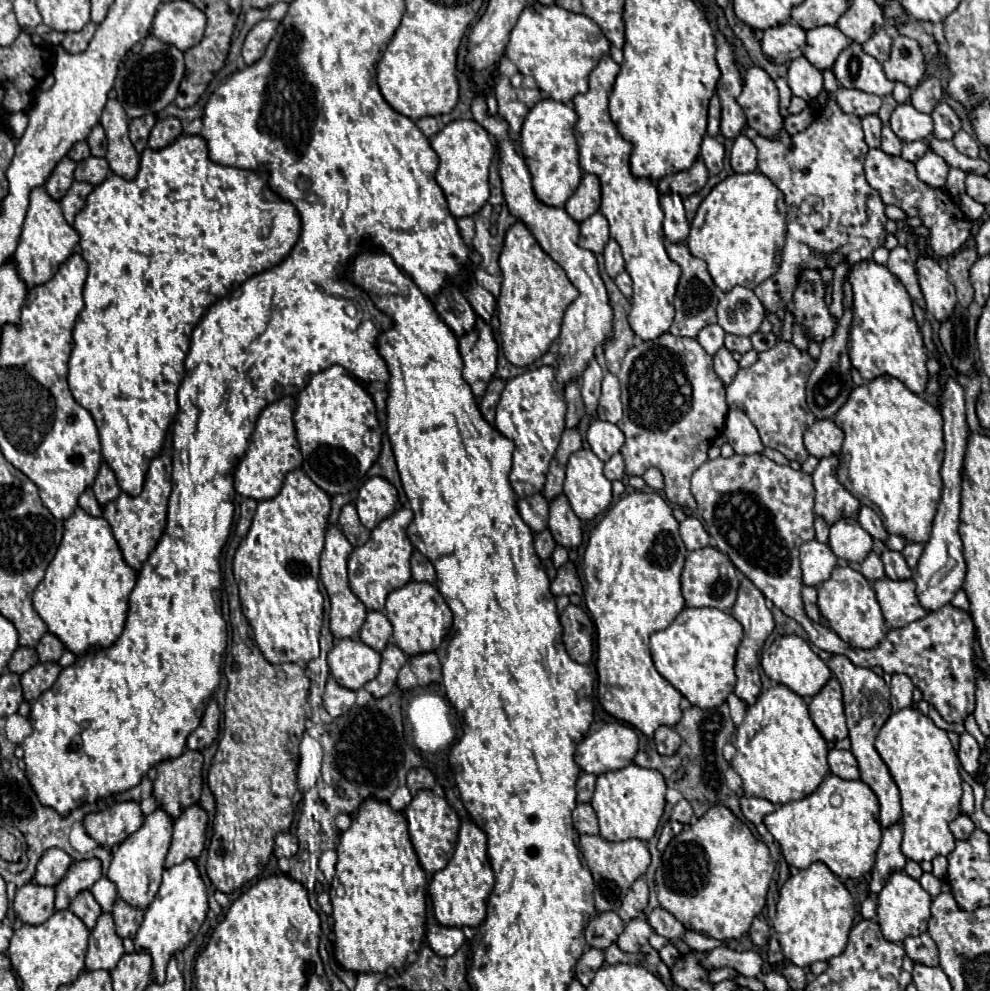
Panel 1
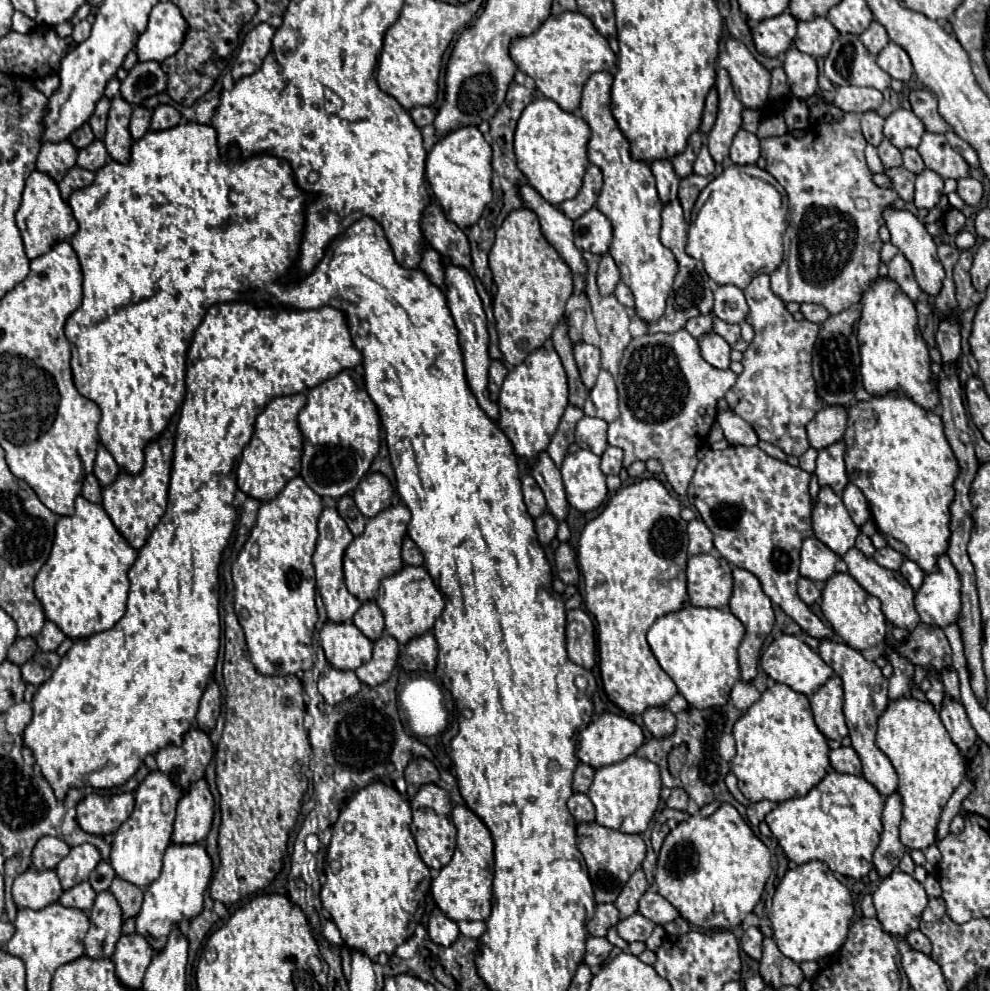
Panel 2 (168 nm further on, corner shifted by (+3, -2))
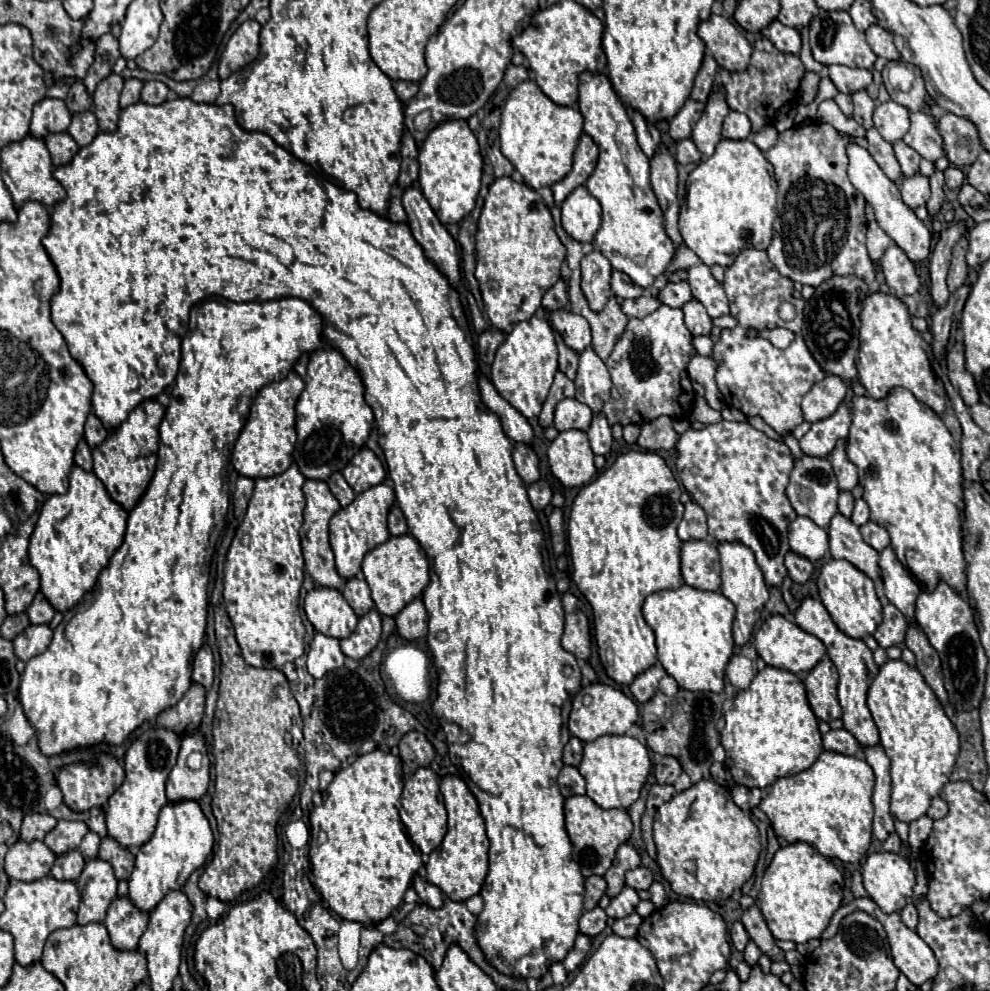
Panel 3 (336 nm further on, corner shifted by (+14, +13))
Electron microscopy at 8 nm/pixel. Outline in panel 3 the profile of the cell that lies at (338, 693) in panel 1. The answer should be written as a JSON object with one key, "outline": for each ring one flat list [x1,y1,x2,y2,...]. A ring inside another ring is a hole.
{"outline":[[316,632,310,650,308,650,308,672,314,678,322,678,326,672,340,668,344,664,346,656,340,650,338,638,326,636]]}

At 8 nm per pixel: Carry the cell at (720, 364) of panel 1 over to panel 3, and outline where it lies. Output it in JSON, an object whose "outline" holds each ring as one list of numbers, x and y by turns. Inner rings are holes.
{"outline":[[688,300,684,304,684,320,686,320,686,328,690,330,690,334,700,336,700,334,710,334,712,328,712,318,706,314,706,308,698,302,698,300]]}

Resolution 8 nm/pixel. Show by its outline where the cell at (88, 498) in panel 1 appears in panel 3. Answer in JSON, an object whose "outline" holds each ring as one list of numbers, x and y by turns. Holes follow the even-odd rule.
{"outline":[[82,438,76,446,76,456,74,456,74,462,84,468,84,470,92,470,92,456,90,456,90,446,86,444,86,440]]}

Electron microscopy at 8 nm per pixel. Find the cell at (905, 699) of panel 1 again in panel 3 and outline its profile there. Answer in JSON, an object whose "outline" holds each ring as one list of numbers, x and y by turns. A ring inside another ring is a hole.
{"outline":[[888,602,884,606,884,620,878,626,878,630,874,632,874,638,882,648,898,646,904,642,906,628,908,628,908,622,902,616,902,612,898,612,898,608,894,608,894,604]]}

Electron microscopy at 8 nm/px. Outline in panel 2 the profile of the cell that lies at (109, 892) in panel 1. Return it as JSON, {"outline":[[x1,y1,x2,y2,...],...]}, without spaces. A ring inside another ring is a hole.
{"outline":[[101,861,101,863,97,865,97,869,91,873,89,883,91,883,91,887,93,887,95,893,101,893,101,891,107,891,107,889,109,889,109,883,111,883,113,879,115,879,115,871,111,869,109,863]]}

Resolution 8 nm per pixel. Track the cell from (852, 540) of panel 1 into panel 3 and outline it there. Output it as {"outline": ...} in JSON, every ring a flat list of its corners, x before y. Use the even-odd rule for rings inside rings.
{"outline":[[802,456,794,458,794,468,790,472,790,482,786,486,786,496,800,516,812,518,818,526,826,528,830,524,830,518,838,512,838,482,832,470,832,464,828,458,816,458,816,456]]}

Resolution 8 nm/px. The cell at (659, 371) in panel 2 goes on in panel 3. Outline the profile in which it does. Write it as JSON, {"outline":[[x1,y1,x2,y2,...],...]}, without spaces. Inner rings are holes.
{"outline":[[660,304,658,310,644,318,630,318,626,332,616,342,606,360,614,388,612,398,604,404,604,416,610,424,644,424,662,414,670,418,688,416,694,390,688,378,688,358,694,354,692,334,684,326,680,308]]}

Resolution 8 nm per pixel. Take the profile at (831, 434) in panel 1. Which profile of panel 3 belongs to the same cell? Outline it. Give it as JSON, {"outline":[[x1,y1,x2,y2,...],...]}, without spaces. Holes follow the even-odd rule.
{"outline":[[826,376,818,384,810,388,810,392,802,400,804,420,818,422,836,412,840,402,848,392,848,384,838,376]]}

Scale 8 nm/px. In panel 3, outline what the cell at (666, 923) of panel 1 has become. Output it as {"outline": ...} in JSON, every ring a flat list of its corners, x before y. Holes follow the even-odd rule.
{"outline":[[638,866,630,872,626,872,626,884,636,890,648,890,652,882,654,882,654,876,646,866]]}

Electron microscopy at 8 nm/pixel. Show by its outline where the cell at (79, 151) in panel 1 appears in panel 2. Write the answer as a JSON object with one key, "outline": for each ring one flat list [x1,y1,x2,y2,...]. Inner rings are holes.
{"outline":[[83,125,81,129,73,131,73,135,69,135,69,141,73,143,73,147,77,149,85,149,89,143,93,143,93,133,91,133,91,127,89,125]]}

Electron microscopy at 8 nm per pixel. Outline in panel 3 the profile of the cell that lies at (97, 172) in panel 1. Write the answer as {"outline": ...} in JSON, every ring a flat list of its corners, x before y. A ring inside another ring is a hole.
{"outline":[[90,110,72,114,72,122,68,126,68,132,76,140,78,146,88,146,94,140,94,136,98,134,98,130,100,130,98,120]]}

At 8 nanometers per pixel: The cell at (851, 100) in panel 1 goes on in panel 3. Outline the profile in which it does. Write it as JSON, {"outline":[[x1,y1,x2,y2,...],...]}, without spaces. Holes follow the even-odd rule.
{"outline":[[832,64,828,66,828,76,834,82,834,86,844,94,854,94,858,90,864,90,868,84,872,84,872,74,866,68,848,68]]}

